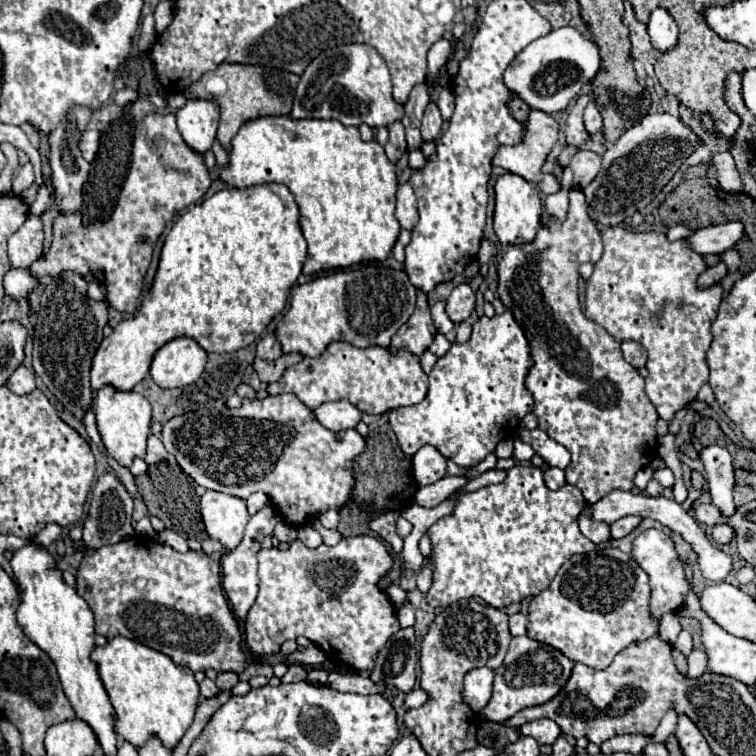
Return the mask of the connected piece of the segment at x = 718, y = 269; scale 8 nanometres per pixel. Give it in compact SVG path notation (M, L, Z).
M719 262L719 264L707 268L707 270L701 274L701 278L697 280L697 284L699 284L699 286L711 286L711 284L717 284L719 280L723 280L723 278L727 276L727 272L729 272L729 270L727 270L725 262Z

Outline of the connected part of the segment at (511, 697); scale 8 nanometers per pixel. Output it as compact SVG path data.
M527 636L513 638L505 662L495 670L493 696L487 708L483 710L483 716L491 722L505 722L523 708L549 702L553 696L557 696L563 690L563 686L571 678L571 670L573 670L573 662L565 658L559 650L553 650L551 646L545 646L541 642L533 642Z

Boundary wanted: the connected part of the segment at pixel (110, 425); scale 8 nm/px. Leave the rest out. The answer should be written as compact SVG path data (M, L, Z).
M107 384L97 390L93 406L95 406L95 416L97 416L97 430L103 438L107 452L123 466L129 466L131 460L137 456L143 458L145 442L147 442L147 436L151 434L151 428L149 428L151 404L149 404L149 400L135 390L123 392L123 390L117 390Z

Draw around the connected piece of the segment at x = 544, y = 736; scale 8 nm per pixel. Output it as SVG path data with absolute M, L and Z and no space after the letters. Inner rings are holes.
M547 718L533 720L533 722L527 722L525 726L521 726L521 736L531 736L541 746L543 744L553 744L559 738L559 734L561 734L559 726L553 720L547 720Z

